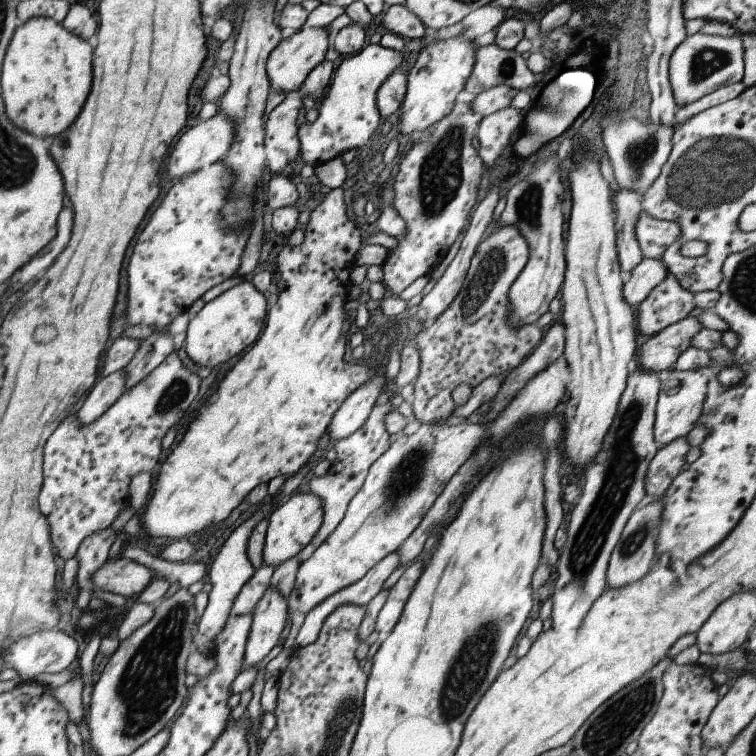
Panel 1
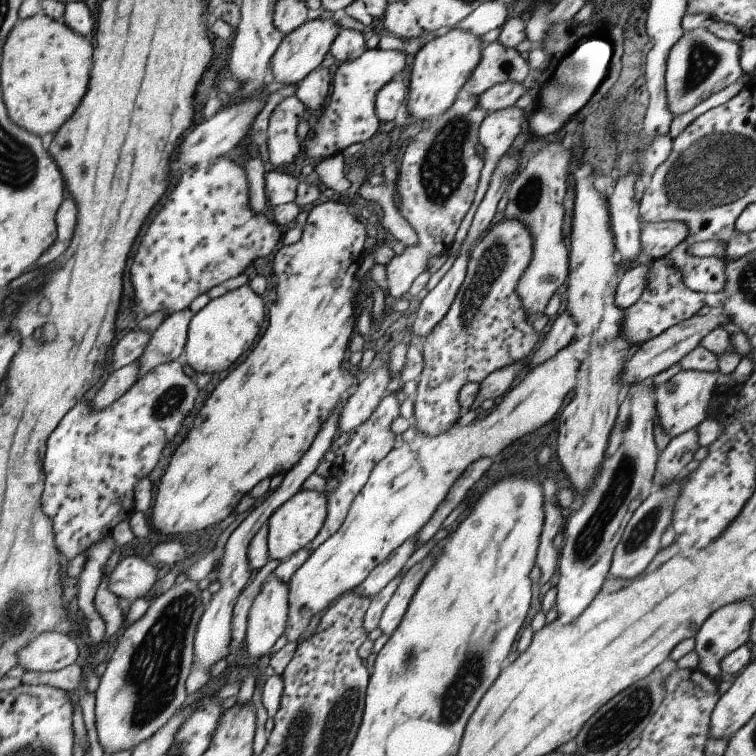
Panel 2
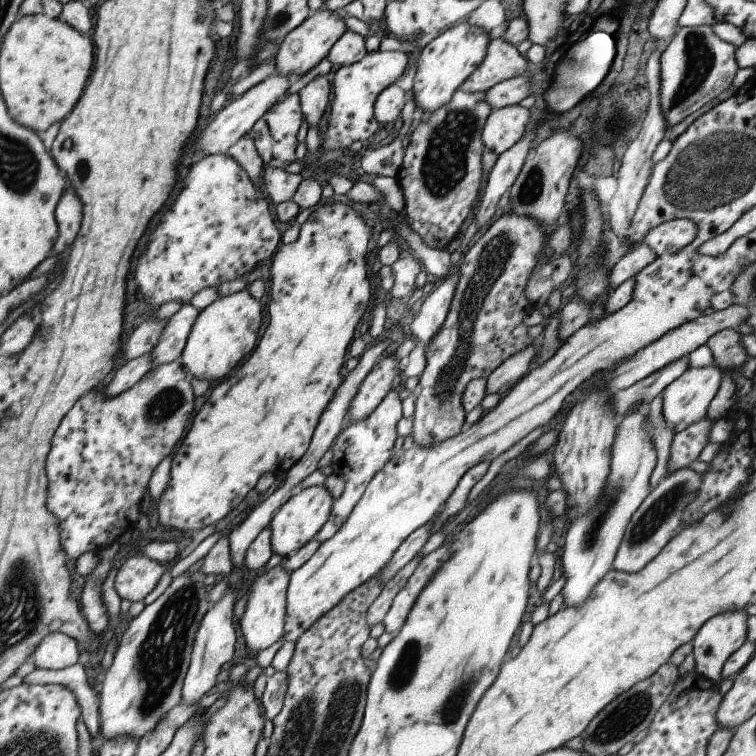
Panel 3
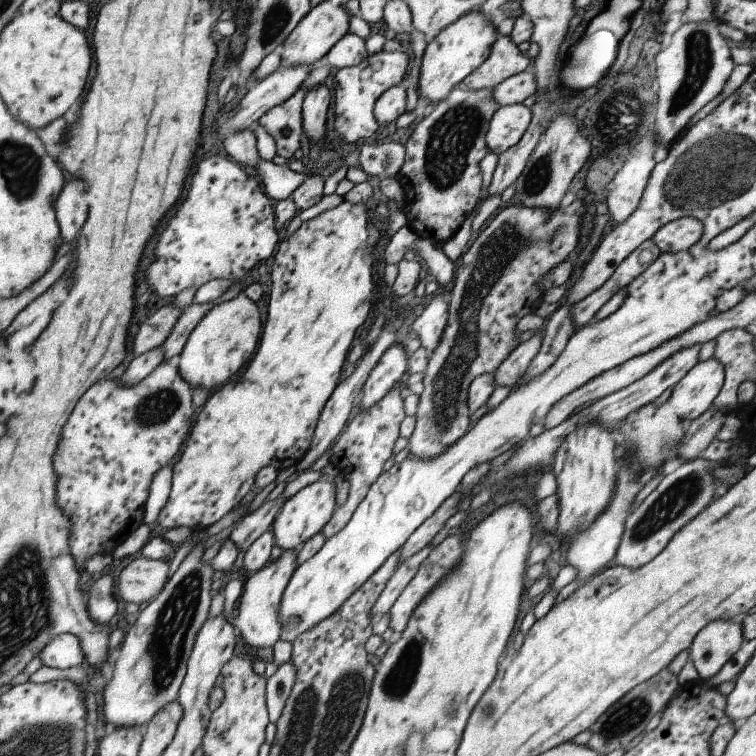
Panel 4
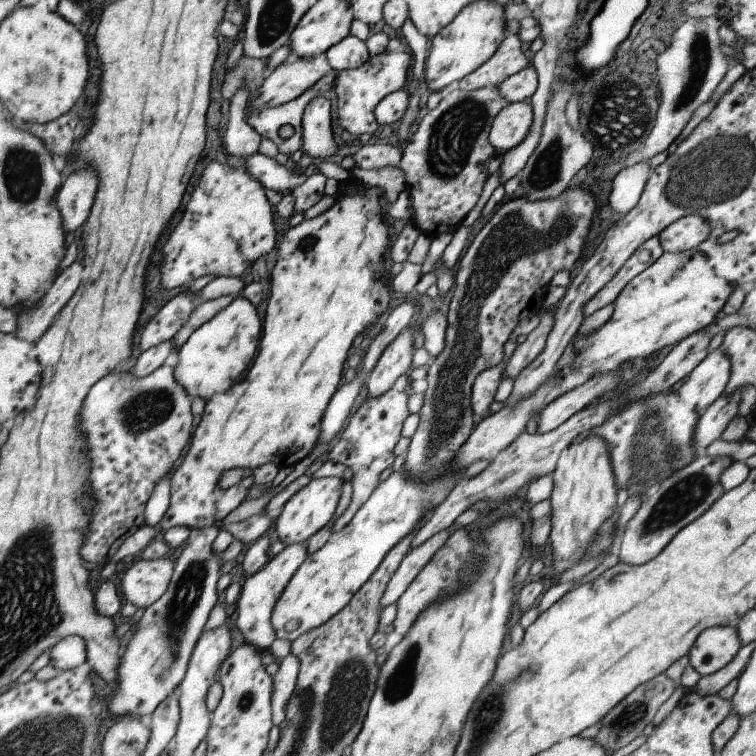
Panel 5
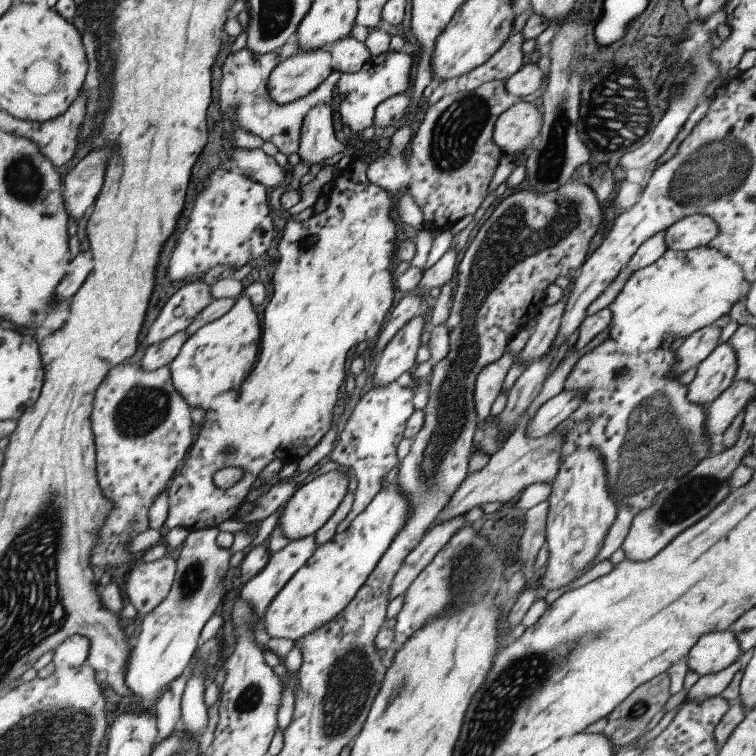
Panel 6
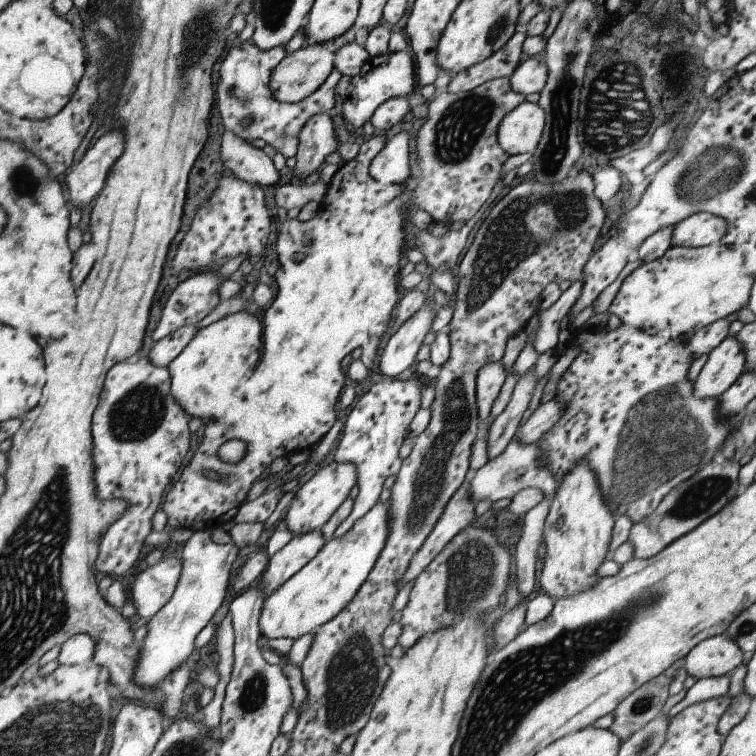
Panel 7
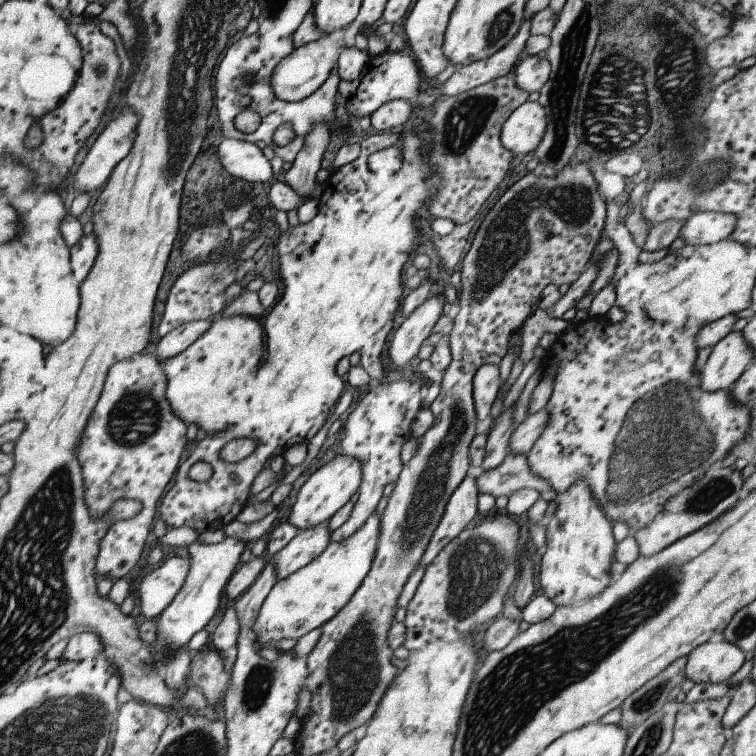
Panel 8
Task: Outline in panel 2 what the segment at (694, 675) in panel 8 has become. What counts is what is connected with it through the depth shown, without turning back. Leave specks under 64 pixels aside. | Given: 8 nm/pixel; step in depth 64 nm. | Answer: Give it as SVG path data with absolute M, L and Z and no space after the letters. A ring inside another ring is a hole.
M752 600L733 602L719 607L711 613L694 634L694 651L698 656L696 668L711 680L717 683L716 678L721 677L719 661L727 654L746 644L750 631L751 621L754 619L750 603Z

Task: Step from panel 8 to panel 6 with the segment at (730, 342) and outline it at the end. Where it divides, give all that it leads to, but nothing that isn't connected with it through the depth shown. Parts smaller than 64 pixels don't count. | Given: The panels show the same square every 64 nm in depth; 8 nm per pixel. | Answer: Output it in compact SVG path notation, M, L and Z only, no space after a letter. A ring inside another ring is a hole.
M727 343L718 344L711 353L699 362L693 380L685 386L685 398L691 404L699 404L706 410L721 392L732 383L735 375L735 354Z

